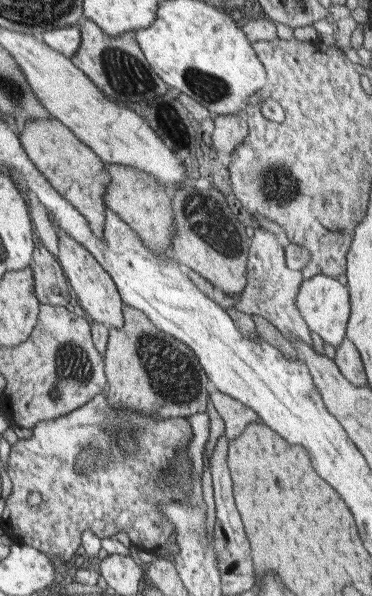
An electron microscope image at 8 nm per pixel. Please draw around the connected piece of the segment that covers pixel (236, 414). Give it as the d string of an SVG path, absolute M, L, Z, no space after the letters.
M210 380L206 384L206 389L211 403L225 422L225 433L230 441L238 438L249 424L262 422L254 409L220 392Z

